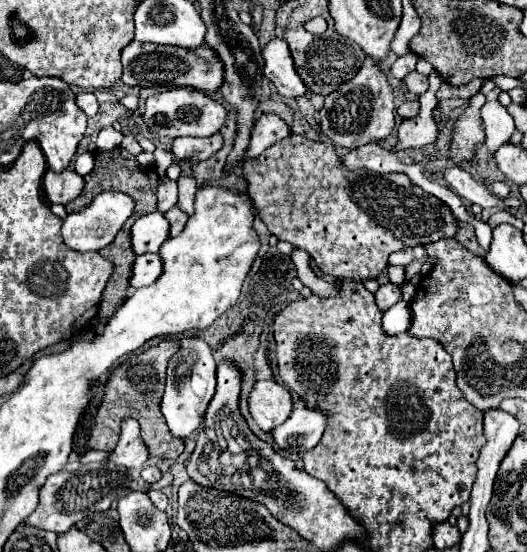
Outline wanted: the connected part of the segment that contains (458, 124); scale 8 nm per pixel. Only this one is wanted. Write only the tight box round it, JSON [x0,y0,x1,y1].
[449,92,485,164]

